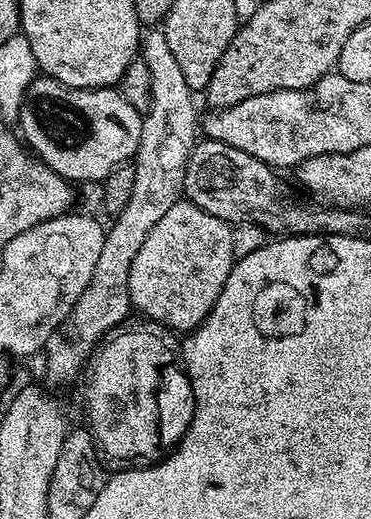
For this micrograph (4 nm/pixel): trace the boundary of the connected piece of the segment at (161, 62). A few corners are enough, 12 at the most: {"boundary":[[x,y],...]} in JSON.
{"boundary":[[164,32],[139,53],[151,100],[135,187],[91,283],[45,344],[57,385],[131,313],[131,263],[182,200],[195,93]]}

